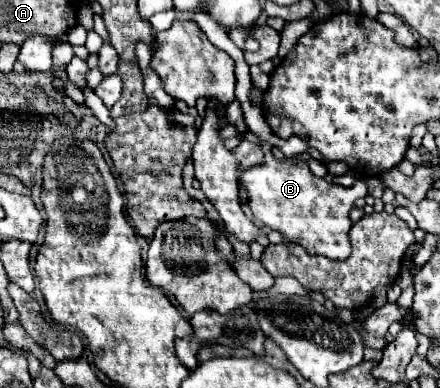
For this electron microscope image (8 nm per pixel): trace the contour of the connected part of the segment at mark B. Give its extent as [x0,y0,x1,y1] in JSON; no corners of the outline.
[241,143,367,260]

